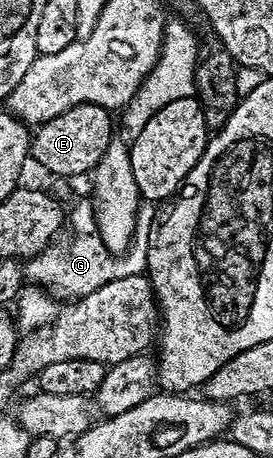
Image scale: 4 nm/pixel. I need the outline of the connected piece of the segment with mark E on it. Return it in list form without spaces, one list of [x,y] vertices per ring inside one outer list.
[[[77,104],[64,110],[64,114],[56,114],[56,118],[37,125],[29,151],[33,163],[35,160],[40,167],[47,168],[54,178],[73,178],[76,174],[93,173],[100,158],[104,158],[104,150],[108,150],[116,136],[116,124],[110,121],[110,116],[104,106]]]

